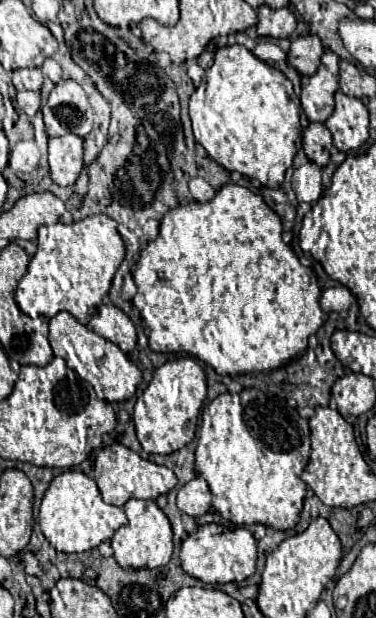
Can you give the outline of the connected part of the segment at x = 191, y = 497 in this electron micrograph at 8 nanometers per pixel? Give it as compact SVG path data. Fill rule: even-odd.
M201 476L193 478L177 492L177 508L193 518L203 516L211 508L211 492Z

